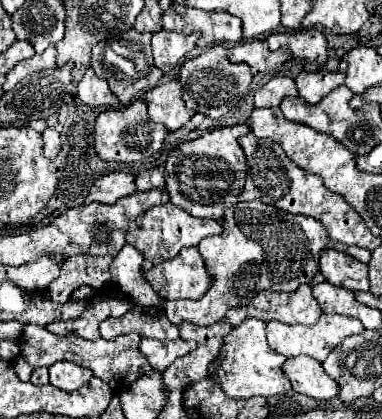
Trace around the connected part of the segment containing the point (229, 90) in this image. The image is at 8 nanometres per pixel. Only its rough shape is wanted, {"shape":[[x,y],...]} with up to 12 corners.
{"shape":[[222,46],[180,68],[186,106],[222,118],[252,82]]}

